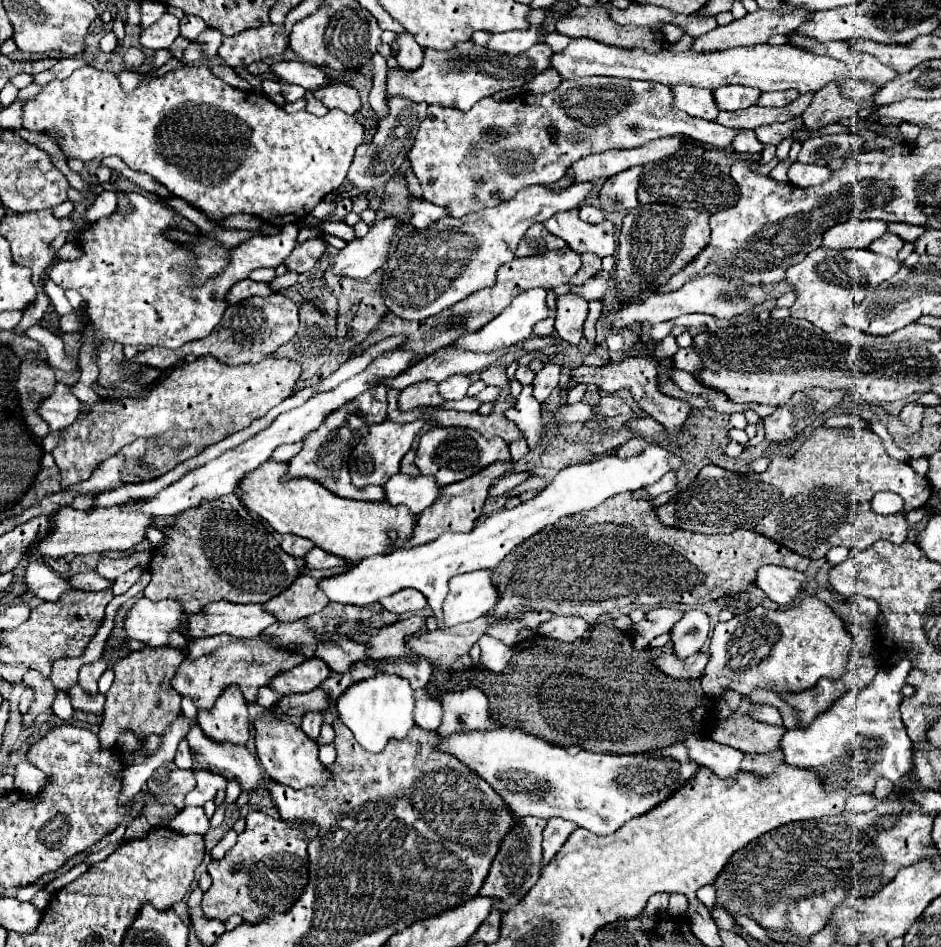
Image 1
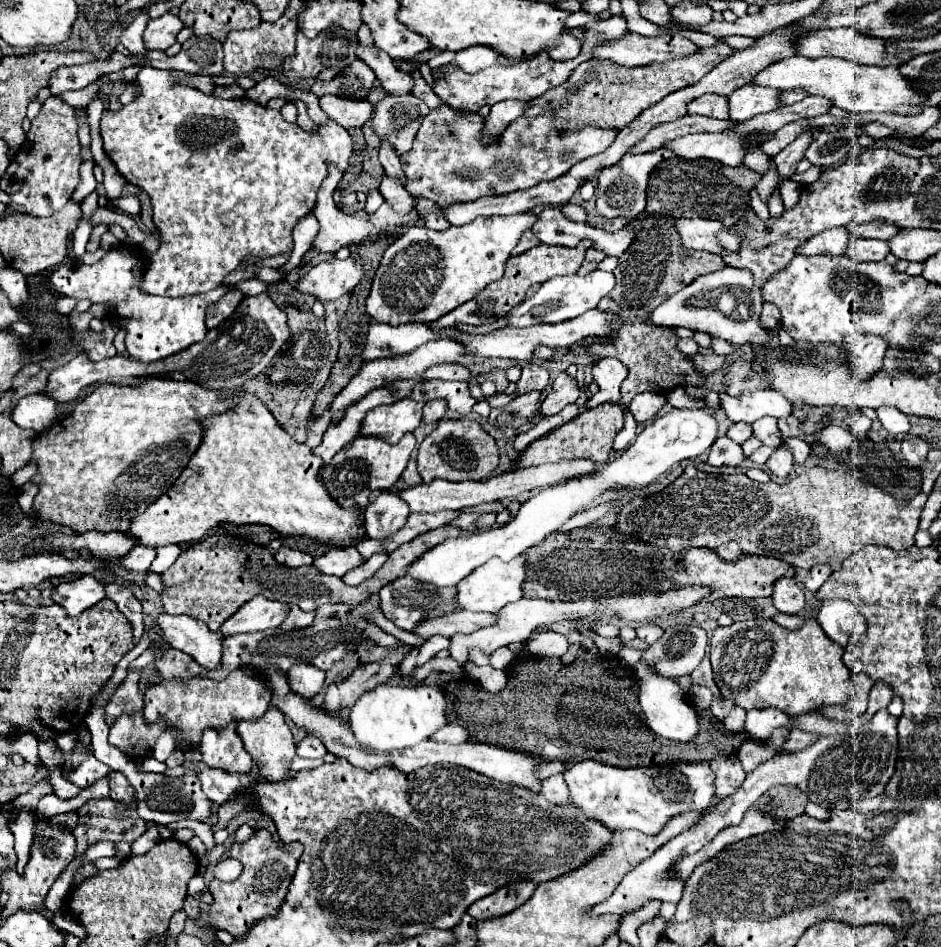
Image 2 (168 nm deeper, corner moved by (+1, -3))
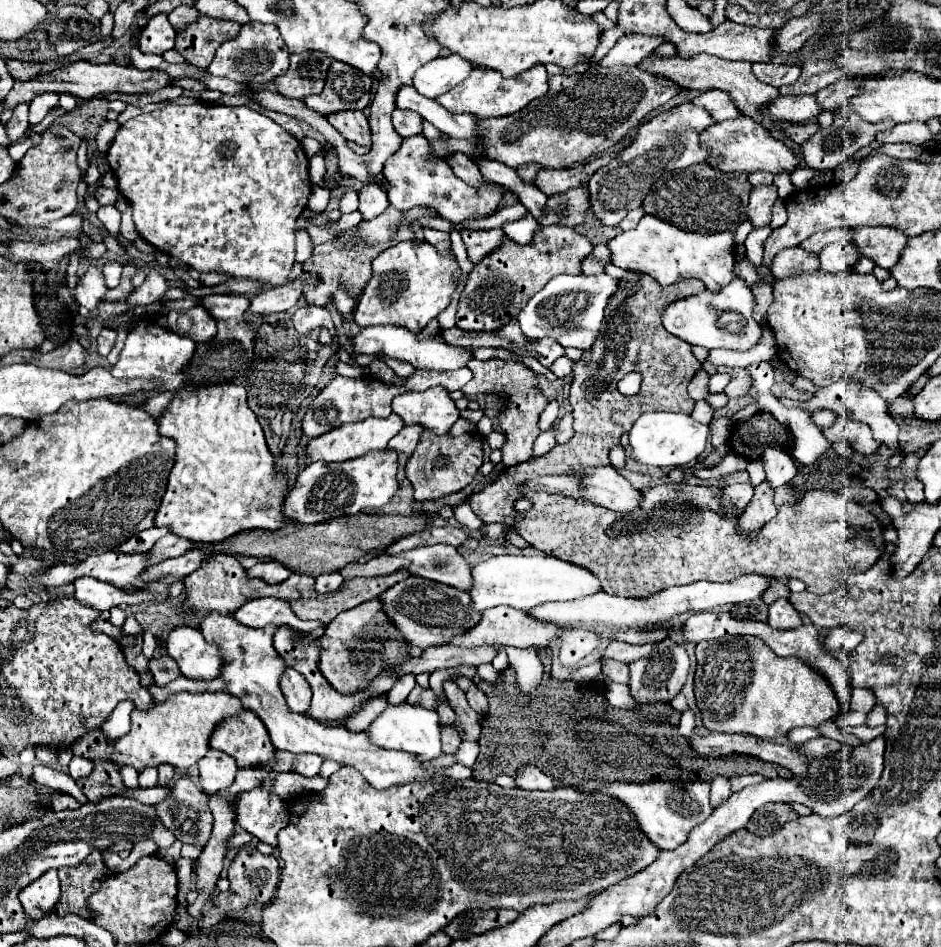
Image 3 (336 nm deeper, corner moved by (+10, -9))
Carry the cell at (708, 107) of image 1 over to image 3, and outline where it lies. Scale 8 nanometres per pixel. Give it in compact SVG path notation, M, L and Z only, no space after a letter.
M702 92L698 98L694 98L696 106L702 106L710 112L710 116L714 118L714 122L722 122L734 116L740 116L738 108L734 106L734 102L730 100L730 96L726 96L726 92Z

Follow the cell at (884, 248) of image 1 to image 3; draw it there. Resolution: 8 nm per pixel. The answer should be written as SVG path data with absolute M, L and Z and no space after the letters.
M834 242L826 246L818 256L820 268L826 272L850 272L854 264L862 258L860 250L850 242Z

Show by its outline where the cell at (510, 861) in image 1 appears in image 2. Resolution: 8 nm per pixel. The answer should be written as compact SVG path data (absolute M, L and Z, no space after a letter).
M521 880L519 884L509 884L505 888L499 888L495 894L471 904L467 908L467 914L473 916L475 920L491 920L505 916L515 908L519 908L521 904L525 904L531 898L533 890L535 886L527 884L525 880Z

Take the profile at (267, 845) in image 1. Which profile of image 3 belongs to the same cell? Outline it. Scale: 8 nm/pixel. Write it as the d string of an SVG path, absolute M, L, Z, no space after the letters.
M244 846L236 852L236 858L228 868L228 880L230 888L226 892L220 892L214 900L214 904L220 906L224 912L250 906L266 906L272 900L280 882L280 862L270 854L260 854L254 846Z

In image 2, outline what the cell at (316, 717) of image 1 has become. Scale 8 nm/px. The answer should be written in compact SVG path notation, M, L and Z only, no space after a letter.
M305 736L301 740L301 744L297 746L297 756L301 756L301 758L323 758L325 754L327 754L325 746L315 736Z

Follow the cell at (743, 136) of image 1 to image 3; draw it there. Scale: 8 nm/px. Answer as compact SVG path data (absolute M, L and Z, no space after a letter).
M756 170L752 174L748 174L748 180L752 186L760 186L760 184L772 184L774 182L774 176L770 172L764 172L764 170Z

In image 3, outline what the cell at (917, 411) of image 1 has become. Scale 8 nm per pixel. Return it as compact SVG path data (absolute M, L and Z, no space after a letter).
M906 478L904 480L904 496L910 504L920 504L924 500L924 492L922 492L922 484L916 478Z

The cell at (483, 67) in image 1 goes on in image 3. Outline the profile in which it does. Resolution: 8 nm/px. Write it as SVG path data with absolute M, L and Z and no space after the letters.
M536 64L530 70L518 74L516 78L504 78L496 70L484 70L476 68L468 80L452 88L450 92L442 94L436 98L440 106L444 106L452 114L476 114L480 118L490 118L490 116L508 116L518 110L522 110L526 104L530 104L536 98L542 98L548 92L548 72L544 64Z

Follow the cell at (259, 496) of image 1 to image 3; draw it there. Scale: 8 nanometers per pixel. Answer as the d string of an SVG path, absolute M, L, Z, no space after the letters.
M222 384L178 390L172 404L158 418L158 432L162 436L170 434L168 438L174 438L178 448L154 528L166 526L170 534L210 544L244 530L278 530L292 524L284 514L288 474L274 466L274 454L246 402L244 386Z

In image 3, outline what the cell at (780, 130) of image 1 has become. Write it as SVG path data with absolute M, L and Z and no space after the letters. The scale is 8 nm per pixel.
M785 171L775 175L774 183L778 188L778 196L782 199L787 199L794 192L795 187L791 183L790 175Z

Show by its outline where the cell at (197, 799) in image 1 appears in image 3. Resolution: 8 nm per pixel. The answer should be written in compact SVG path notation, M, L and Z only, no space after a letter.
M266 788L240 792L232 808L238 824L270 846L276 846L278 830L288 824L288 804Z

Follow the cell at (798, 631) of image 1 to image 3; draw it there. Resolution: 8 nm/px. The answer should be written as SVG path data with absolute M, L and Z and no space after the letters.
M728 636L700 642L696 646L696 658L698 666L694 692L702 710L702 722L710 730L778 738L786 736L786 732L798 726L820 726L822 722L836 718L840 712L834 688L818 670L814 670L802 658L782 658L774 654L772 648L756 636Z

